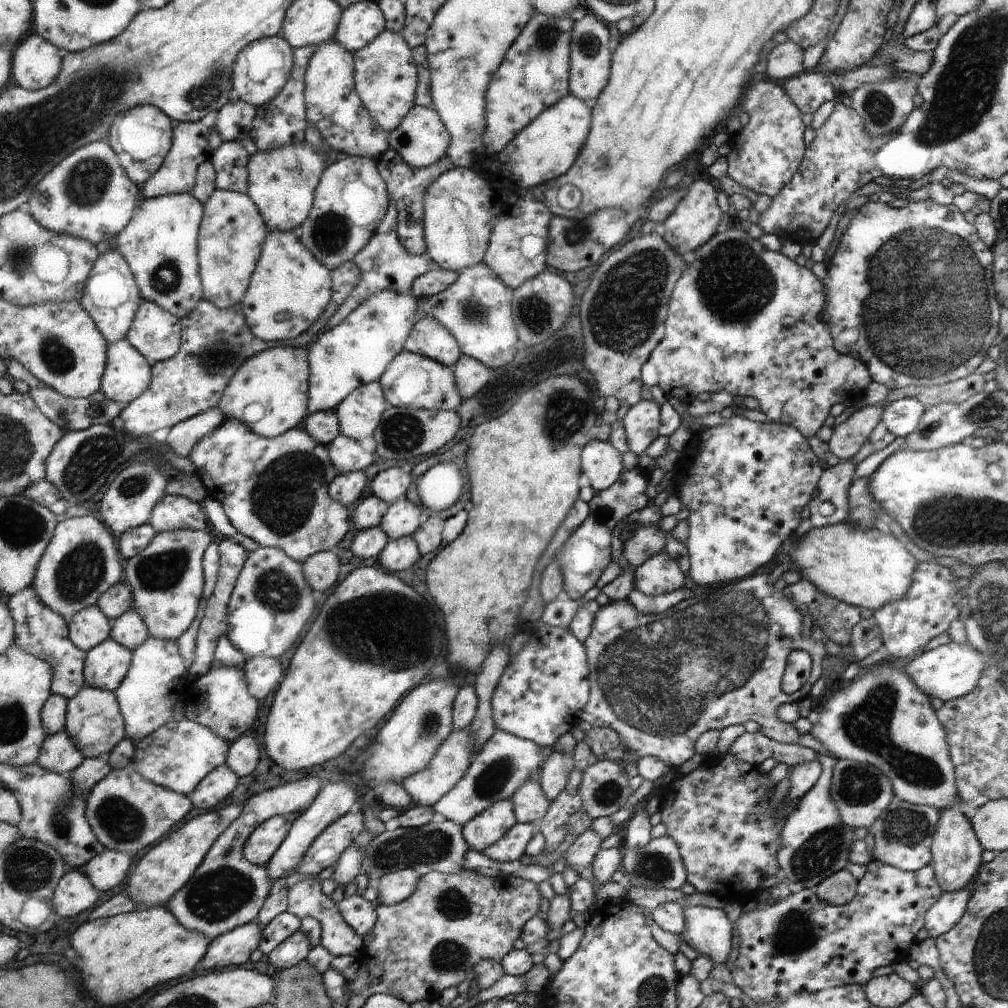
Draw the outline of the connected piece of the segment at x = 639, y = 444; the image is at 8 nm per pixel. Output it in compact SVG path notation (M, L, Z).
M641 400L639 404L631 406L623 416L623 428L627 436L629 452L641 458L645 448L659 438L659 422L661 422L661 408L653 400Z

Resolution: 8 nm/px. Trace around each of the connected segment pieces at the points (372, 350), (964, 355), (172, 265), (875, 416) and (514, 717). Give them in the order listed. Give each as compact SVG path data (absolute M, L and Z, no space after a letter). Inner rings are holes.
M383 290L373 294L355 312L341 322L341 326L325 332L309 350L311 362L311 414L337 410L355 390L375 384L383 378L387 368L405 352L419 314L419 298L413 294L399 294Z
M873 198L857 208L839 238L839 248L829 262L831 268L827 268L823 278L823 322L831 324L835 340L841 332L851 332L849 336L853 336L853 342L847 338L837 352L843 356L851 354L867 368L871 382L889 390L941 386L971 376L997 334L1001 310L997 292L993 292L995 280L991 280L993 250L987 250L975 230L975 226L963 220L959 208L953 204L939 206L931 198L909 202L899 210Z
M191 192L191 194L173 194L173 196L159 196L151 200L143 200L131 224L117 236L117 250L127 256L131 270L135 272L135 280L143 292L145 300L161 304L165 310L171 310L181 320L189 316L197 304L205 298L203 278L201 278L201 260L199 260L199 236L205 218L205 204Z
M883 406L861 408L855 414L851 414L843 424L833 426L833 434L825 450L833 454L837 460L849 462L851 456L855 456L863 442L869 438L871 430L875 430L875 426L881 422L881 410Z
M539 622L535 634L511 660L509 668L505 670L495 690L491 704L493 704L493 718L497 724L497 732L509 732L513 736L537 742L543 748L553 748L555 740L565 732L569 732L571 728L575 728L575 722L579 722L579 714L589 700L589 678L591 678L591 670L583 644L567 628L555 628Z

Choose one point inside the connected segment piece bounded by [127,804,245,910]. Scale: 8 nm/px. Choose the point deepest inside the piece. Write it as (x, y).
(166, 868)

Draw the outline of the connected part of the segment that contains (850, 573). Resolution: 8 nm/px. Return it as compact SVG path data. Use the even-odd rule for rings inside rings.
M845 522L825 526L821 530L811 530L795 544L791 556L779 556L777 562L793 560L791 568L799 568L803 578L809 580L819 592L829 594L841 602L847 602L859 610L873 610L903 600L913 584L915 560L903 548L905 544L895 538L899 534L893 528L875 528L875 530L857 530Z

